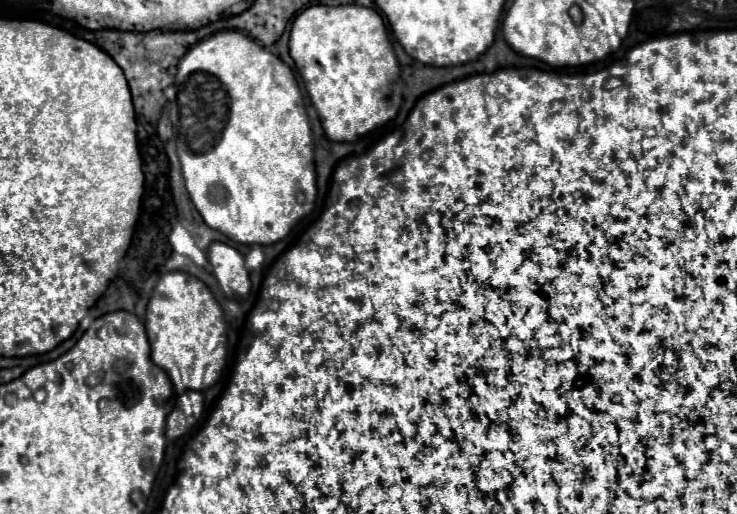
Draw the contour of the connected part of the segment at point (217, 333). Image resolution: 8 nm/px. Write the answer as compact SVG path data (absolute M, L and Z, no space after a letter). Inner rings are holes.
M179 271L165 273L159 277L159 281L153 289L153 299L149 301L149 307L147 307L147 337L151 343L153 363L167 371L177 393L183 393L189 389L203 391L221 377L221 371L225 365L225 355L227 355L225 329L227 327L225 327L223 311L221 311L219 303L213 299L213 295L205 283L201 283L193 275L179 273Z

